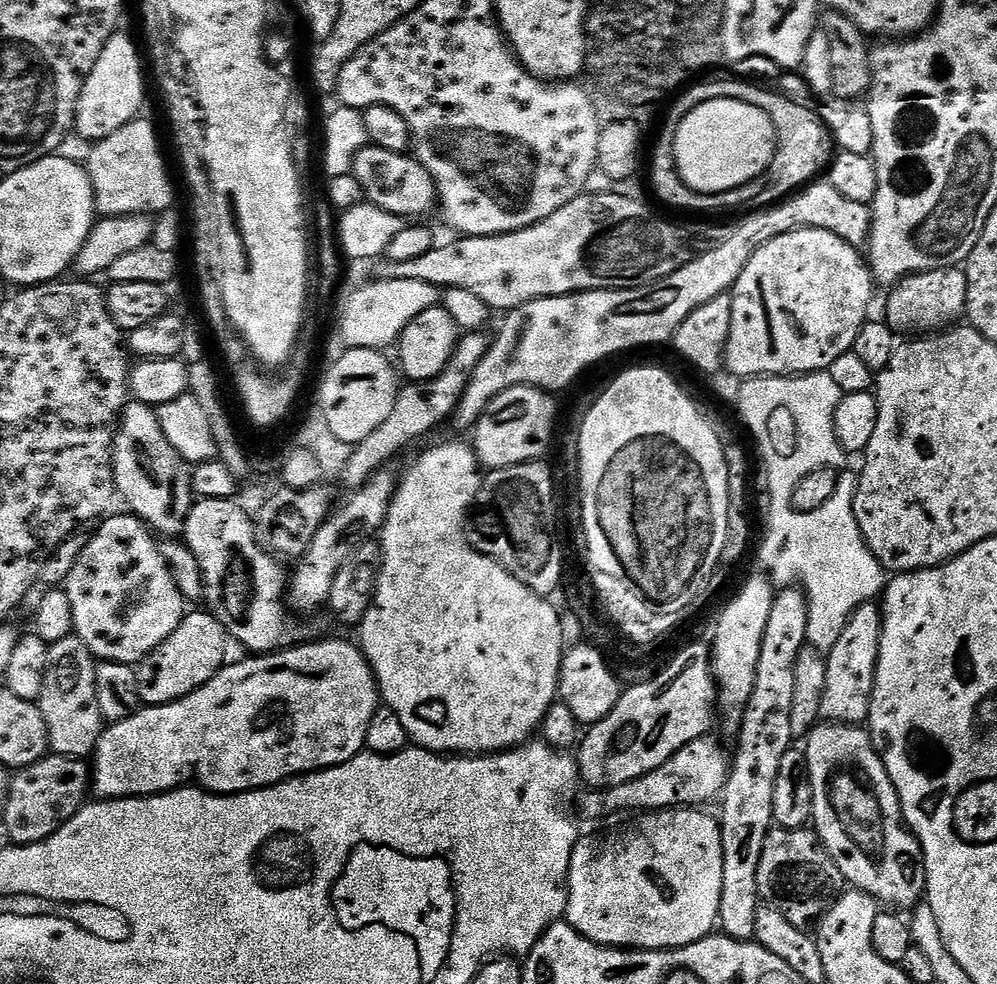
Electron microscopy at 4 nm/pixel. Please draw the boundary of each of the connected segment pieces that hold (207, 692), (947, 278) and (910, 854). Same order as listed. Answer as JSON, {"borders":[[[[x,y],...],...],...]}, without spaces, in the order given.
{"borders":[[[[313,638],[279,652],[252,654],[242,662],[221,668],[214,678],[210,678],[210,682],[206,682],[206,686],[194,690],[194,694],[186,698],[176,700],[173,704],[144,706],[133,711],[130,718],[117,724],[108,724],[100,733],[100,740],[96,743],[95,753],[90,760],[90,788],[102,800],[120,800],[123,796],[156,796],[159,792],[172,792],[175,788],[191,784],[221,796],[235,796],[237,792],[250,792],[253,788],[268,788],[271,784],[280,784],[306,772],[319,772],[321,768],[345,764],[359,756],[366,748],[366,730],[370,730],[370,718],[374,718],[376,709],[381,704],[380,685],[376,683],[376,675],[359,643]]],[[[940,268],[938,271],[913,273],[910,276],[904,277],[899,284],[891,289],[892,294],[888,298],[886,304],[886,317],[890,329],[898,334],[903,332],[912,332],[908,334],[916,334],[918,330],[921,332],[934,332],[941,331],[949,327],[955,320],[959,313],[960,315],[967,309],[968,302],[968,278],[967,273],[960,269],[955,268]]],[[[821,722],[812,729],[812,733],[806,737],[806,755],[808,757],[808,777],[812,783],[812,794],[820,794],[824,792],[824,784],[826,784],[826,772],[830,770],[832,762],[830,762],[830,754],[828,750],[844,750],[844,752],[854,752],[856,756],[860,756],[862,764],[870,770],[874,770],[874,764],[878,768],[878,782],[882,782],[882,806],[884,806],[884,816],[886,816],[886,822],[888,822],[888,838],[844,838],[842,834],[832,834],[830,826],[826,824],[836,824],[836,822],[824,822],[819,820],[814,825],[814,831],[817,836],[820,837],[820,841],[824,843],[824,849],[826,849],[832,856],[832,861],[836,863],[837,869],[843,871],[848,868],[848,875],[844,878],[847,880],[852,876],[852,872],[856,872],[856,880],[860,880],[860,886],[864,884],[864,887],[860,891],[865,892],[868,888],[872,888],[869,895],[875,897],[877,901],[883,902],[885,905],[895,906],[897,909],[907,908],[912,910],[916,908],[918,904],[925,899],[926,896],[926,877],[924,875],[924,861],[922,859],[922,853],[920,851],[920,841],[917,840],[916,835],[909,830],[903,819],[900,811],[900,799],[898,794],[894,790],[894,782],[886,780],[884,775],[888,772],[880,772],[880,768],[884,764],[878,764],[878,758],[874,758],[874,753],[878,751],[875,744],[872,742],[870,734],[856,734],[856,728],[852,732],[846,732],[846,730],[838,730],[838,722]]]]}

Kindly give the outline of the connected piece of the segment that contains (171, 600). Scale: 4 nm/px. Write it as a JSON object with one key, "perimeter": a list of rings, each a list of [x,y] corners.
{"perimeter":[[[111,516],[99,525],[101,528],[96,533],[91,533],[86,550],[82,550],[74,570],[70,570],[66,591],[74,614],[75,635],[92,651],[97,661],[136,666],[178,630],[186,615],[186,601],[160,552],[153,529],[138,516]]]}

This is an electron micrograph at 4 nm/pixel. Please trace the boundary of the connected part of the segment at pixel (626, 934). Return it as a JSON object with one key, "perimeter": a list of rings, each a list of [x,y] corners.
{"perimeter":[[[677,806],[674,808],[661,808],[649,811],[641,815],[637,824],[629,826],[625,832],[616,832],[613,836],[588,836],[577,839],[574,846],[574,854],[570,858],[570,870],[568,871],[568,907],[566,919],[581,936],[587,936],[590,940],[605,946],[631,946],[636,950],[673,950],[683,949],[701,940],[717,927],[720,919],[720,903],[722,902],[722,862],[724,851],[722,850],[722,834],[720,833],[720,821],[715,815],[707,816],[704,810],[696,806]]]}

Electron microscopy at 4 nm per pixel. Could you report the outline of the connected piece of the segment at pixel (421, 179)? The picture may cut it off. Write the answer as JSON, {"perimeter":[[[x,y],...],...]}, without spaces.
{"perimeter":[[[375,146],[361,148],[356,155],[354,175],[371,203],[401,218],[420,216],[423,212],[437,207],[438,197],[434,178],[424,169],[423,164],[411,155],[388,152]]]}

